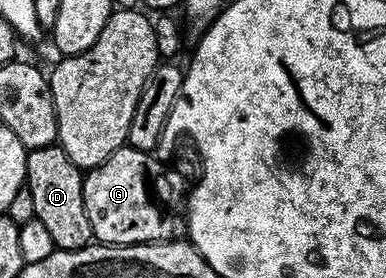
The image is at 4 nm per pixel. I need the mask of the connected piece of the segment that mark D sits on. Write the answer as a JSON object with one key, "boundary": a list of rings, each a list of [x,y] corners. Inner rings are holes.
{"boundary":[[[54,142],[32,149],[25,157],[25,178],[31,202],[35,202],[35,219],[43,222],[44,228],[50,232],[54,249],[77,252],[94,243],[91,222],[87,218],[87,206],[83,202],[85,177],[82,169],[77,168],[71,158],[67,158],[60,144]]]}

